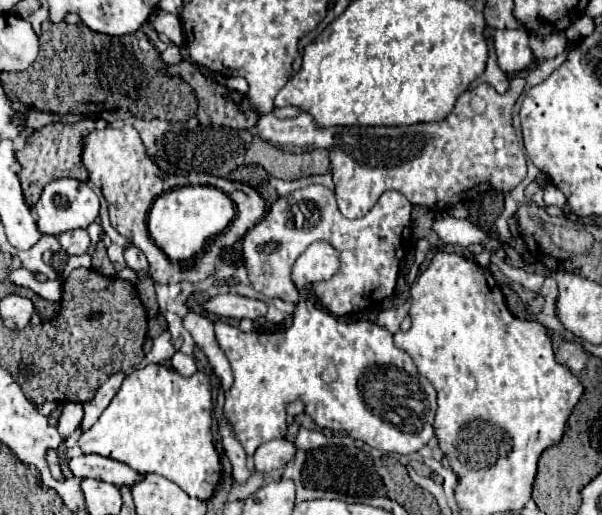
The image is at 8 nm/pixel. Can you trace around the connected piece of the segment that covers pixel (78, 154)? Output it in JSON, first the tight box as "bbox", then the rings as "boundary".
{"bbox":[16,119,96,205],"boundary":[[[82,119],[74,125],[68,123],[50,123],[38,131],[34,131],[24,149],[16,153],[18,163],[22,165],[20,171],[20,183],[24,189],[24,197],[28,205],[34,205],[40,199],[40,193],[44,189],[44,185],[48,185],[50,181],[56,181],[60,177],[72,177],[72,179],[80,179],[80,181],[88,181],[88,171],[82,165],[82,147],[84,147],[84,139],[88,133],[92,133],[96,129],[96,121],[92,119]]]}

